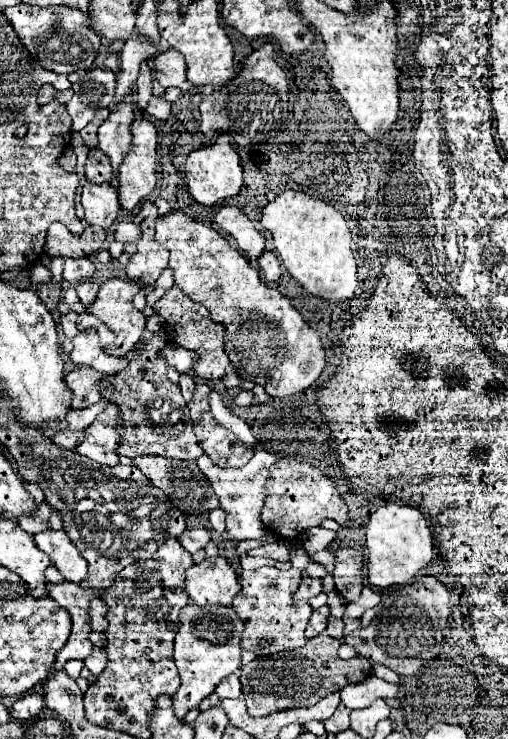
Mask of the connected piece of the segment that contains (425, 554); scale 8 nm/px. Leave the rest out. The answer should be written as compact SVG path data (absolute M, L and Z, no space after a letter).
M384 504L380 506L366 524L366 548L368 548L368 584L376 588L410 584L414 576L432 560L434 544L432 532L426 518L410 506Z

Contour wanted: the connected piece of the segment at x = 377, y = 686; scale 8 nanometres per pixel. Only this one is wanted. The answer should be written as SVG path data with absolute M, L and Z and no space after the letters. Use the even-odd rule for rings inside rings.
M368 676L366 680L362 680L360 684L350 684L346 688L340 690L342 702L350 708L350 710L358 710L358 708L366 708L368 704L372 704L376 698L384 698L384 700L392 700L398 694L398 686L390 684L386 680L380 680L376 676Z

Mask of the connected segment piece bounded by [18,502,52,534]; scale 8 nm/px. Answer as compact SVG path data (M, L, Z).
M42 502L42 504L36 508L36 512L32 512L32 516L20 516L18 524L20 524L28 534L38 534L38 532L42 532L44 528L48 528L48 518L50 518L50 514L52 514L52 508L50 508L46 502Z

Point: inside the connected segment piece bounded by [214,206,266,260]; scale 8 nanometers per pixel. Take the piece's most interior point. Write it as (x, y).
(250, 242)

